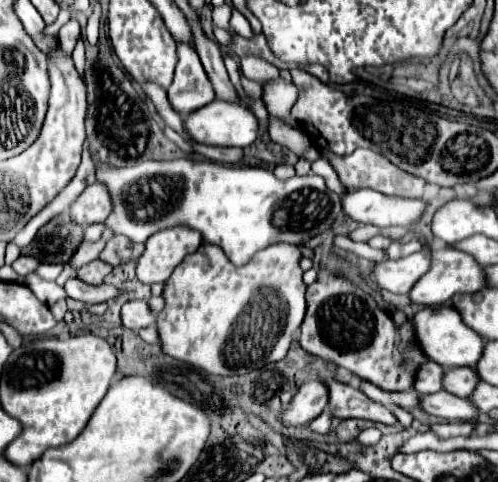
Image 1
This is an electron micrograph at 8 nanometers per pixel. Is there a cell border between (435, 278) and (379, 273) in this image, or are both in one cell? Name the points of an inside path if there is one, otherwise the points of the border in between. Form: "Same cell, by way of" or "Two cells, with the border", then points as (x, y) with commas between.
Two cells, with the border (407, 294), (420, 280), (420, 277), (425, 275), (431, 267), (429, 248)

